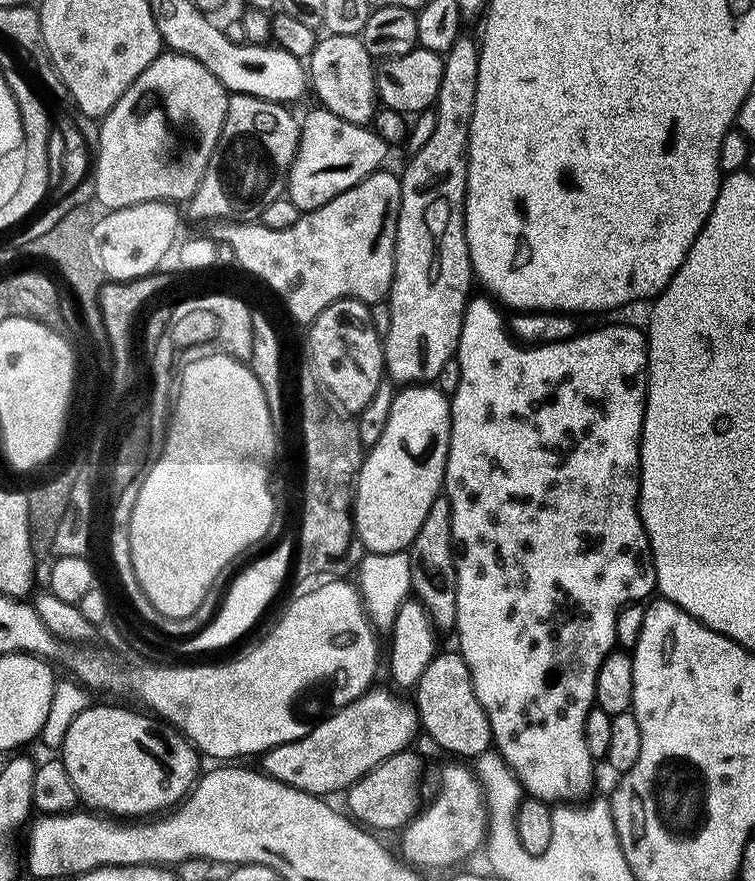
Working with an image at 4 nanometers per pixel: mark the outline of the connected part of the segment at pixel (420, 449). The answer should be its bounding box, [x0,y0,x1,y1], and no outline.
[354,414,452,555]

